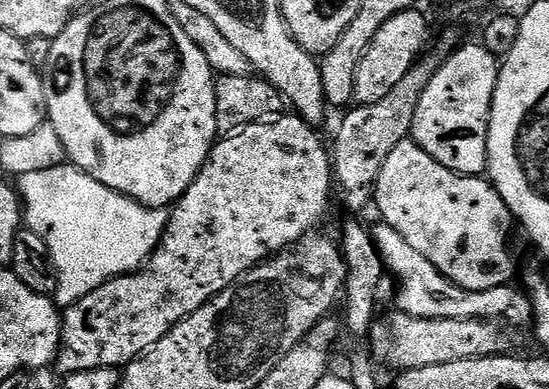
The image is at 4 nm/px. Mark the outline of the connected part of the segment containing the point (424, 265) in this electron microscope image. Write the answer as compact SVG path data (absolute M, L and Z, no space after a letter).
M378 223L378 228L372 229L373 240L385 263L388 275L397 279L401 289L397 292L396 311L406 312L411 318L467 318L468 320L492 320L500 318L506 325L514 324L521 328L532 325L533 307L529 297L520 287L513 288L509 284L495 286L491 290L467 290L451 282L419 250L407 243L407 238L399 234L390 224Z

